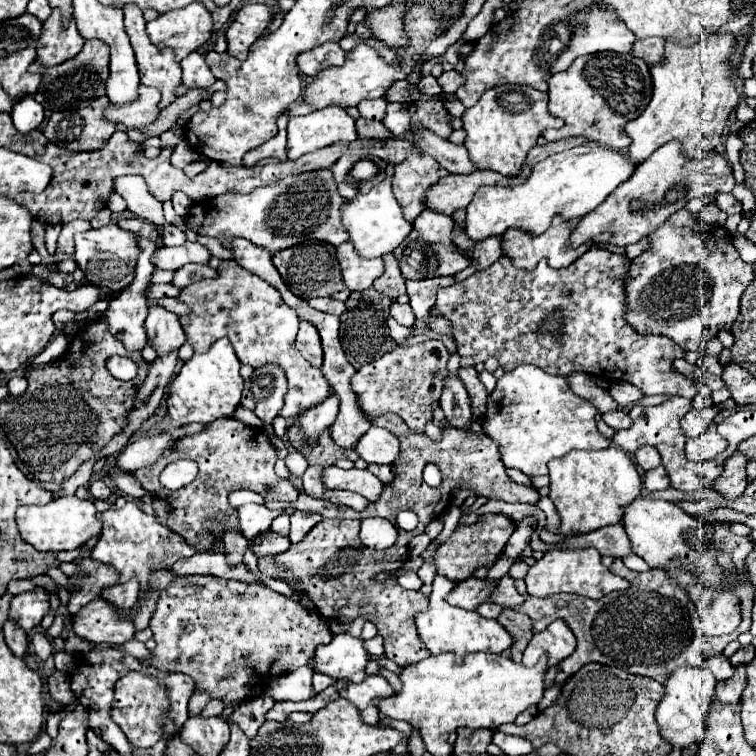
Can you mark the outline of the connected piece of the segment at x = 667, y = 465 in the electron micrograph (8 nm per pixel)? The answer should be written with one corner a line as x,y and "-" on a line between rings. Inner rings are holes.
672,397
672,399
668,399
668,401
664,401
662,405
656,405
656,407
640,407
640,405
634,405
630,409
630,413
628,413
634,419
634,425
630,429
616,431
614,437
612,437
612,441
618,447
622,447
624,451
628,451
628,453
634,453
636,449
640,449
644,445
656,447
658,453
660,453
661,463
668,475
670,475
670,483
672,483
674,489
680,489
680,491
708,489
708,487
714,485
714,481
722,473
724,459
732,456
735,451
734,447
727,447
725,451
720,453
716,459
712,459
712,461
704,461
704,463
690,461
686,457
686,453
682,451
682,445
686,441
686,435
684,435
684,431
680,427
680,419
690,409
692,409
692,399
686,399
686,397

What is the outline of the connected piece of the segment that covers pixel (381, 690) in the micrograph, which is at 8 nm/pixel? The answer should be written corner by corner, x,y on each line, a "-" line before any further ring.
368,675
362,683
338,679
336,689
338,689
340,697
350,699
350,703
354,703
358,707
362,719
370,725
376,725
380,721
374,699
384,699
394,695
392,685
382,675

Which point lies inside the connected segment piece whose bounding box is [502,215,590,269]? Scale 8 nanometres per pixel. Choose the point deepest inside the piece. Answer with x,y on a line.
525,249

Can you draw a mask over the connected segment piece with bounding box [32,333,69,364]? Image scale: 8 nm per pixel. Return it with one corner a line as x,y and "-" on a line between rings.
55,334
46,348
34,357
32,363
48,363
54,358
63,355
68,347
69,341
65,334

